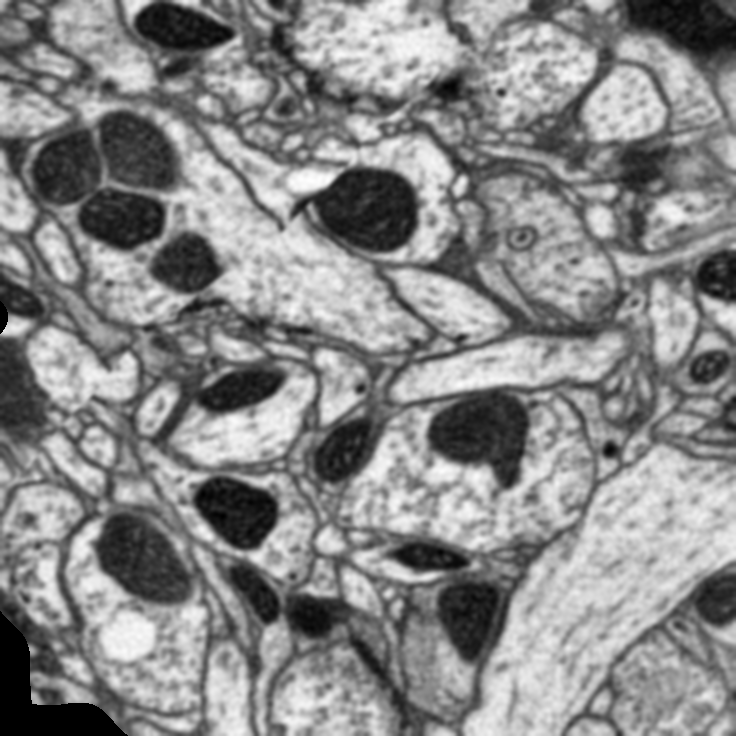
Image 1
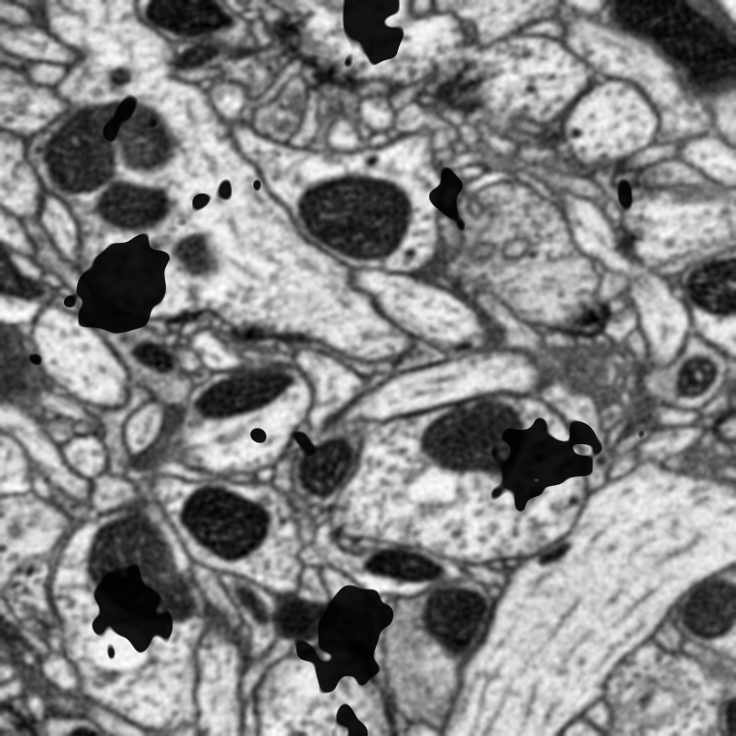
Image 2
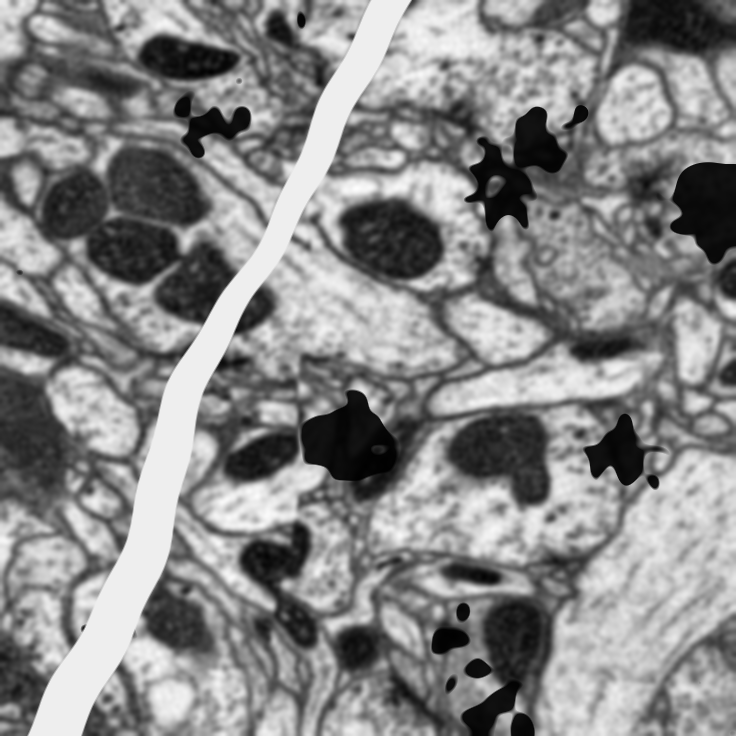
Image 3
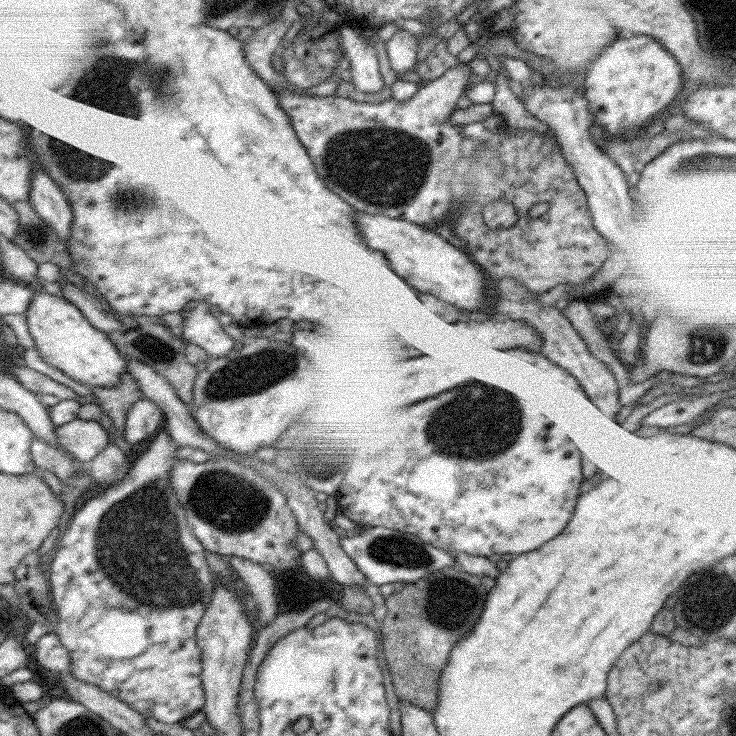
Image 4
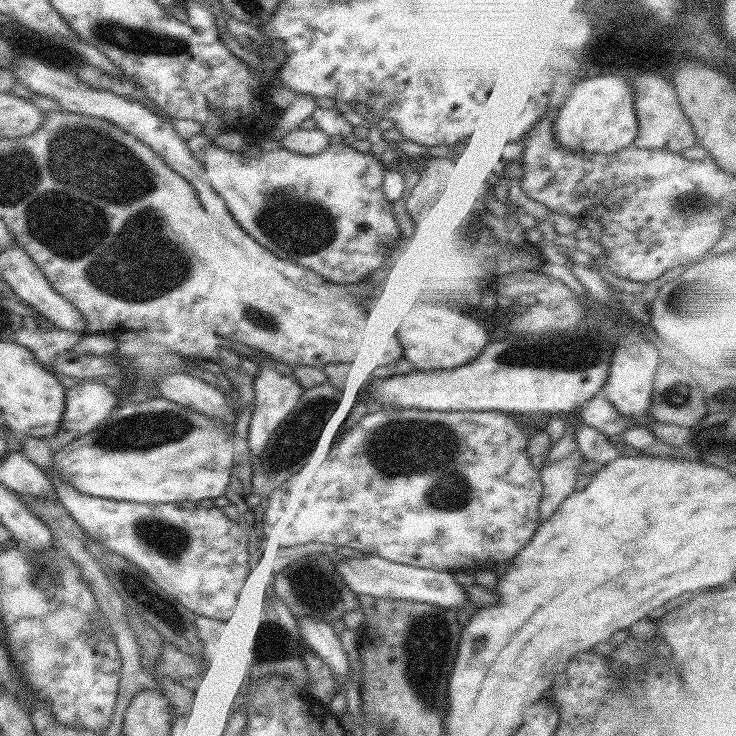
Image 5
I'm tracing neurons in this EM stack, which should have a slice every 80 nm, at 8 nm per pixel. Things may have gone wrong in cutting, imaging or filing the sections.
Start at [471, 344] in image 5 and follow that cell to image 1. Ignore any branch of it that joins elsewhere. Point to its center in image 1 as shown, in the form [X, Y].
[453, 309]

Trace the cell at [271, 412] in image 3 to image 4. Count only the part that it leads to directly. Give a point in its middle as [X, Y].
[203, 329]

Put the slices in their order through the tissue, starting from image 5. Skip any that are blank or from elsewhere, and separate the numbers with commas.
5, 3, 1, 2, 4

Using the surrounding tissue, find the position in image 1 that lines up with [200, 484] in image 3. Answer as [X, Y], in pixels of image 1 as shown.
[164, 420]

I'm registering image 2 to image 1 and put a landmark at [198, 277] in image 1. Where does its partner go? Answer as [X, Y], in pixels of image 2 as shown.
[208, 267]

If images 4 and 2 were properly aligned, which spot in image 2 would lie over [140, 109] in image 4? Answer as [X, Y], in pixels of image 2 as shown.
[119, 157]

